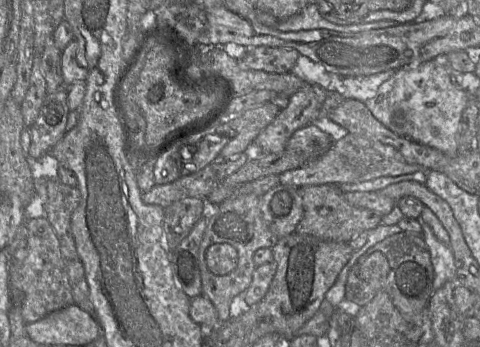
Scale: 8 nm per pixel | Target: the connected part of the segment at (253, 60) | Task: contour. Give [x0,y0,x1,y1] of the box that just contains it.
[237,47,300,74]

